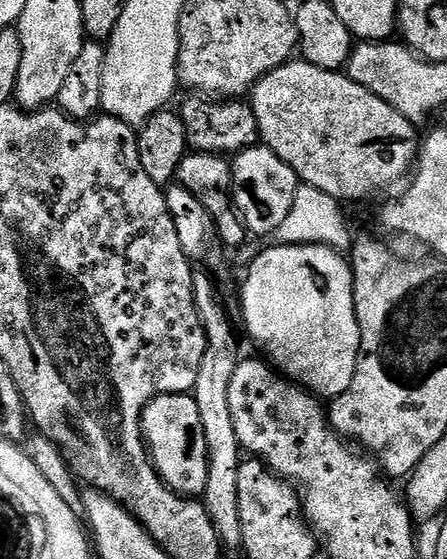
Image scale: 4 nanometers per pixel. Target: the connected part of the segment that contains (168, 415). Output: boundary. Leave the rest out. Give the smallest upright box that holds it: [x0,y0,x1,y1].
[141,393,209,495]

